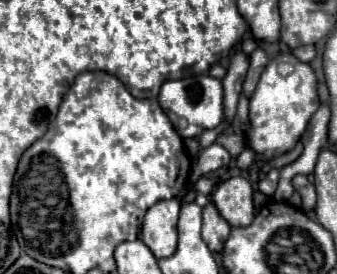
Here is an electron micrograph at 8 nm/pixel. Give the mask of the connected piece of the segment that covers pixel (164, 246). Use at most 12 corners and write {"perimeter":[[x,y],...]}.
{"perimeter":[[180,200],[144,216],[142,242],[160,258],[176,252]]}

